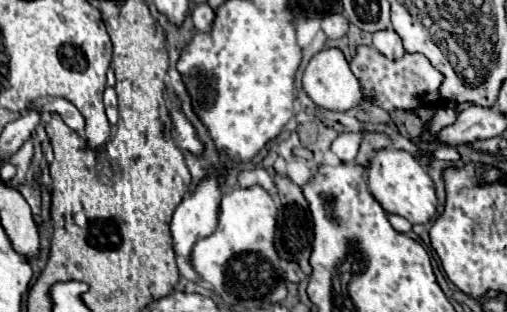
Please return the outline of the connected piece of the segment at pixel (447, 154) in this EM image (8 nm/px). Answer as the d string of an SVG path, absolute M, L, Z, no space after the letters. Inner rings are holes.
M439 148L439 150L433 152L433 156L435 156L437 160L447 160L447 162L459 162L459 160L461 160L459 152L453 150L453 148Z

